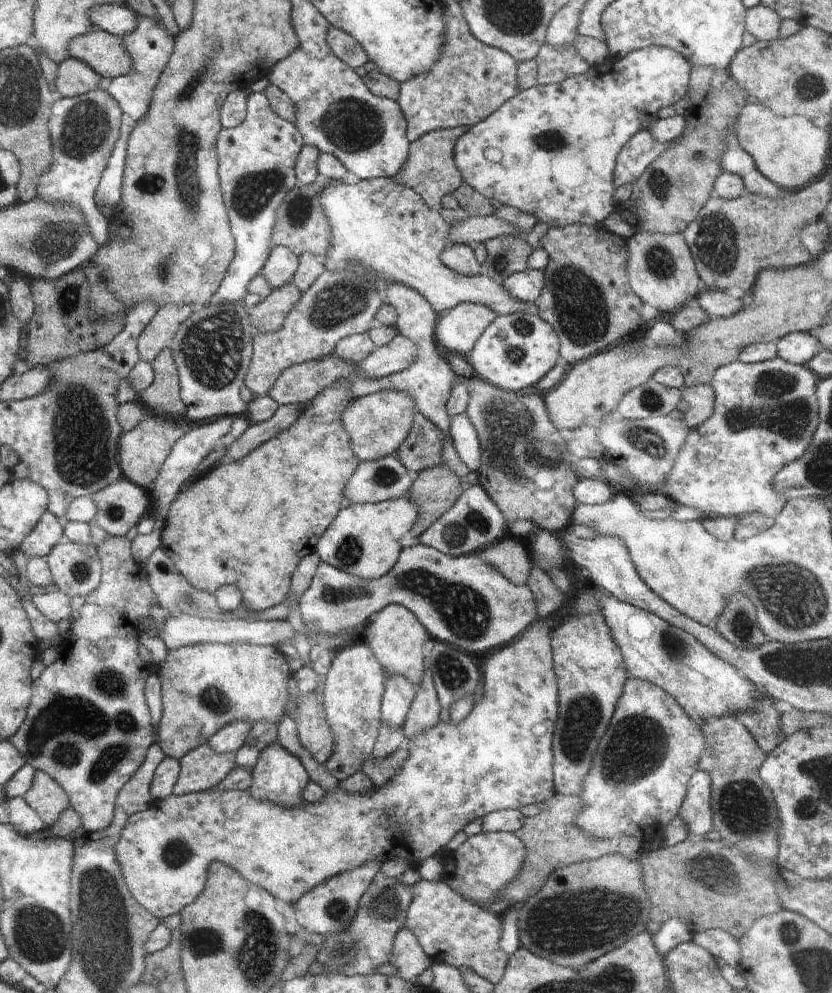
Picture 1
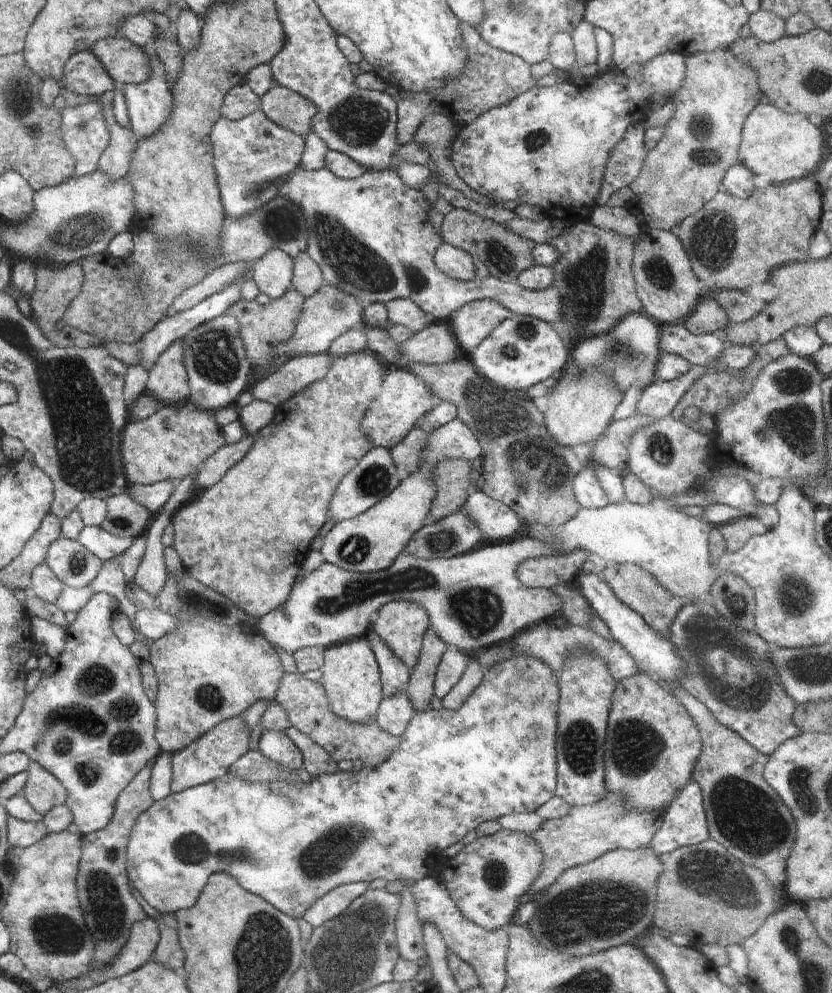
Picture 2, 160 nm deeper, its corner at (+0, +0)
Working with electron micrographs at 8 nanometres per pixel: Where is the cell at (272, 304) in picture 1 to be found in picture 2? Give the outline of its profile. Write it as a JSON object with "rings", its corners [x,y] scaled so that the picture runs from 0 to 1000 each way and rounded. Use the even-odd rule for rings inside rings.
{"rings":[[[351,290],[337,300],[326,301],[321,307],[288,301],[274,309],[270,316],[285,320],[287,337],[290,338],[296,359],[304,368],[326,368],[326,354],[329,351],[329,347],[344,344],[351,340],[365,301],[367,299]]]}

